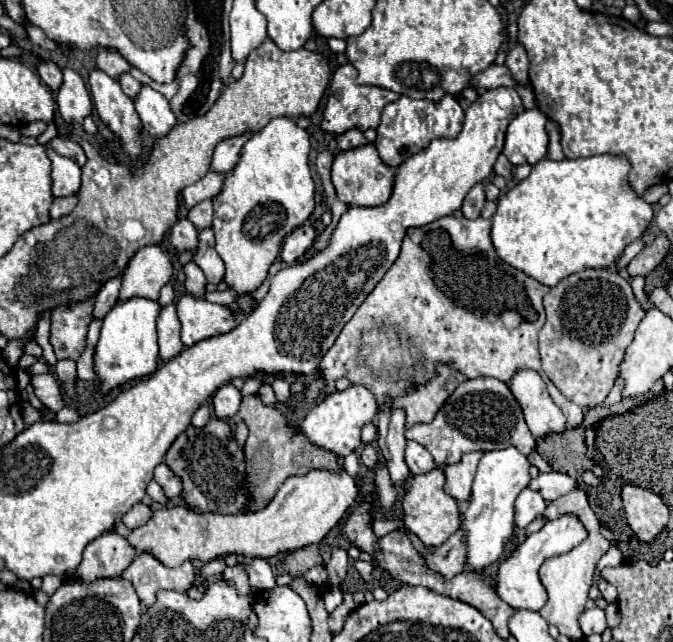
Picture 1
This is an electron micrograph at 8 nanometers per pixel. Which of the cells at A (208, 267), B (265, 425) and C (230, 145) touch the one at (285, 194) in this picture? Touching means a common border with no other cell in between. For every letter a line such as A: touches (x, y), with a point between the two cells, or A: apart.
A: touches (218, 253)
B: apart
C: touches (240, 154)

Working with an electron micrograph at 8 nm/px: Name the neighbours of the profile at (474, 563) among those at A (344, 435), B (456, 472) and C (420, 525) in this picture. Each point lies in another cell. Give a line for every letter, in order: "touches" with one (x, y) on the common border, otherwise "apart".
A: apart
B: touches (474, 478)
C: touches (461, 516)

